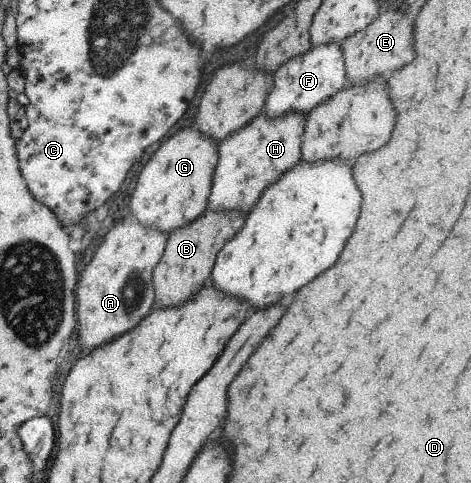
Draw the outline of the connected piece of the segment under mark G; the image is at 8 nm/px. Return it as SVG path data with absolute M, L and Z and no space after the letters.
M184 128L160 142L136 178L128 210L144 226L168 235L172 230L196 220L210 196L211 178L217 161L217 143L197 130Z

